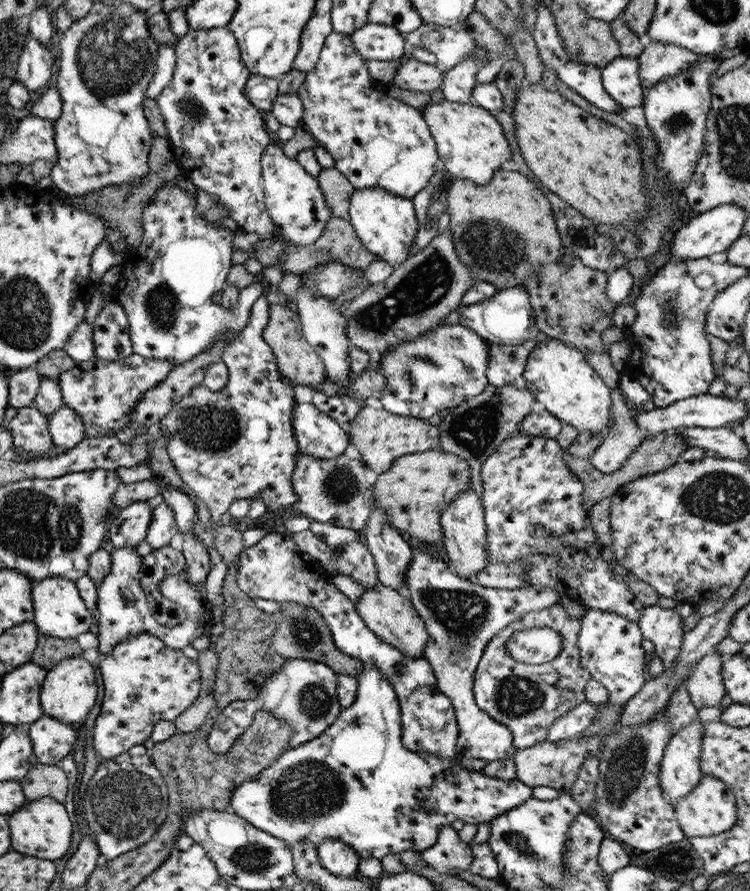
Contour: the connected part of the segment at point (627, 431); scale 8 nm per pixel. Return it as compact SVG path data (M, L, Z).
M618 385L611 388L609 394L613 425L589 460L589 464L603 474L611 474L619 469L627 457L635 451L637 445L650 436L648 430L640 428L634 422L634 415L643 411L640 405L635 405L631 410L627 404L624 404L628 400L624 400L624 393L621 393Z

